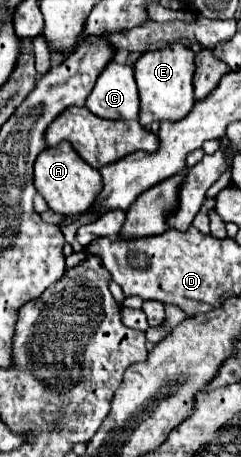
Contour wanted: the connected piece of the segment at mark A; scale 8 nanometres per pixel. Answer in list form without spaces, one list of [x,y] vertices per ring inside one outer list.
[[[59,143],[57,147],[47,147],[39,153],[35,161],[35,189],[47,201],[51,211],[65,217],[75,217],[87,213],[93,207],[103,185],[97,169],[81,163],[77,151],[73,151],[69,143]]]

